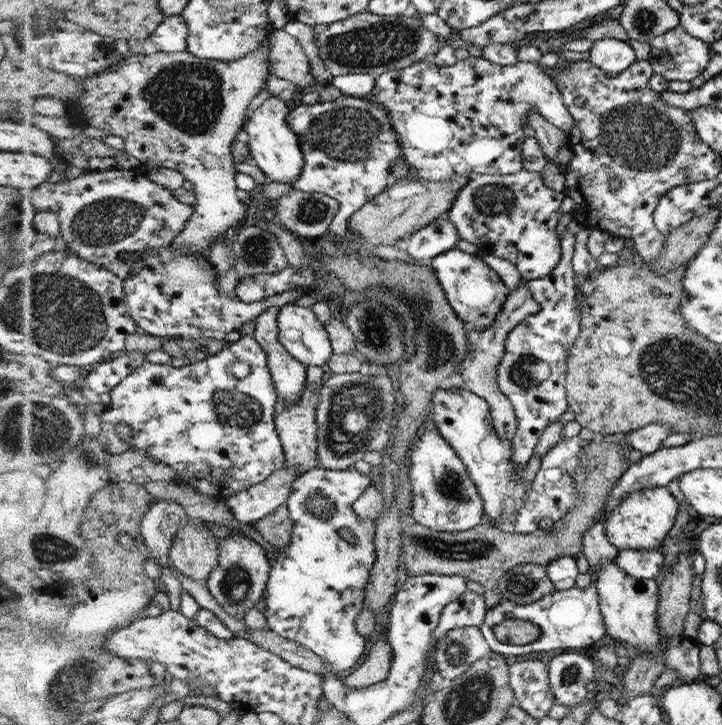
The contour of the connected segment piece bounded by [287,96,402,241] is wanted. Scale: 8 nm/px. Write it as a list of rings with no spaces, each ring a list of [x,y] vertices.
[[[345,96],[330,102],[298,105],[290,111],[288,126],[300,140],[305,166],[300,177],[290,183],[294,190],[326,194],[339,202],[338,217],[329,230],[336,237],[359,241],[349,232],[349,218],[388,186],[390,162],[402,158],[402,143],[394,133],[388,111],[369,97]]]

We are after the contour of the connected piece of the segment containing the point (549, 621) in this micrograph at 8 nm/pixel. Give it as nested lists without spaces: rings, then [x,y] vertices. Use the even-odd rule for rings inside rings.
[[[592,578],[591,583],[586,588],[574,586],[570,590],[555,590],[553,594],[548,594],[528,605],[518,605],[514,602],[503,600],[498,606],[487,610],[484,623],[479,627],[479,630],[491,650],[505,657],[520,656],[532,652],[550,652],[550,650],[558,650],[558,648],[579,650],[594,645],[606,634],[599,601],[596,583],[594,578]],[[508,619],[520,619],[534,623],[542,629],[542,636],[538,640],[525,645],[499,642],[494,635],[494,628]]]

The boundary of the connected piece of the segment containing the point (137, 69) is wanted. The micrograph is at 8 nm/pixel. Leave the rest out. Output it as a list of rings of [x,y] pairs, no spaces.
[[[267,36],[262,48],[238,60],[212,60],[198,58],[189,49],[180,52],[158,51],[153,55],[132,54],[118,66],[94,75],[79,78],[84,84],[83,94],[75,106],[84,106],[84,118],[92,127],[102,129],[107,135],[122,136],[126,140],[125,151],[141,163],[158,168],[173,168],[182,172],[195,185],[198,197],[194,216],[187,229],[175,240],[176,248],[194,250],[202,258],[211,256],[214,241],[225,237],[228,228],[242,223],[246,218],[246,204],[238,198],[238,174],[232,146],[245,128],[246,118],[254,98],[265,88],[270,78],[270,39]]]

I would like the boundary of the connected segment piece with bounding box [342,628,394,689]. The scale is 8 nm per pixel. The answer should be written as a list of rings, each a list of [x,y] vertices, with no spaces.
[[[388,630],[375,634],[372,638],[373,646],[370,648],[364,663],[348,674],[342,681],[345,687],[365,689],[367,686],[375,685],[388,678],[390,664],[392,664],[392,647],[388,645]]]

